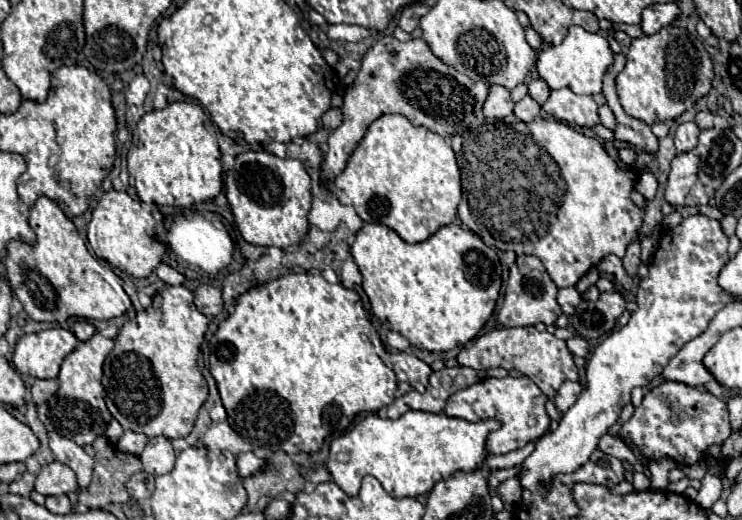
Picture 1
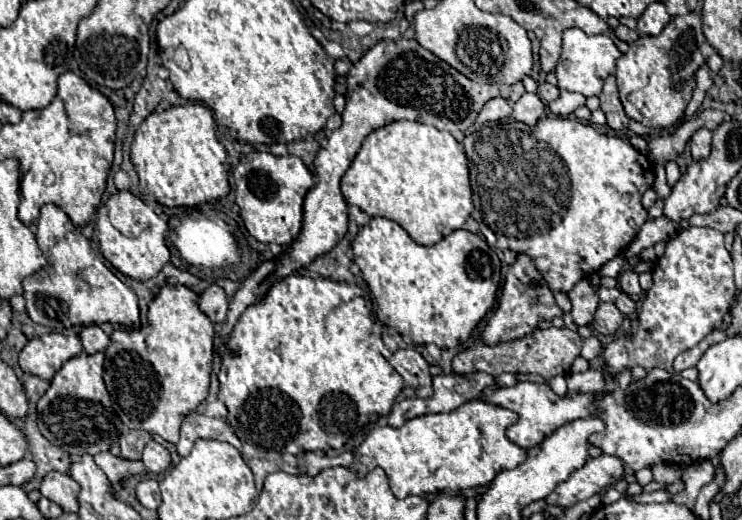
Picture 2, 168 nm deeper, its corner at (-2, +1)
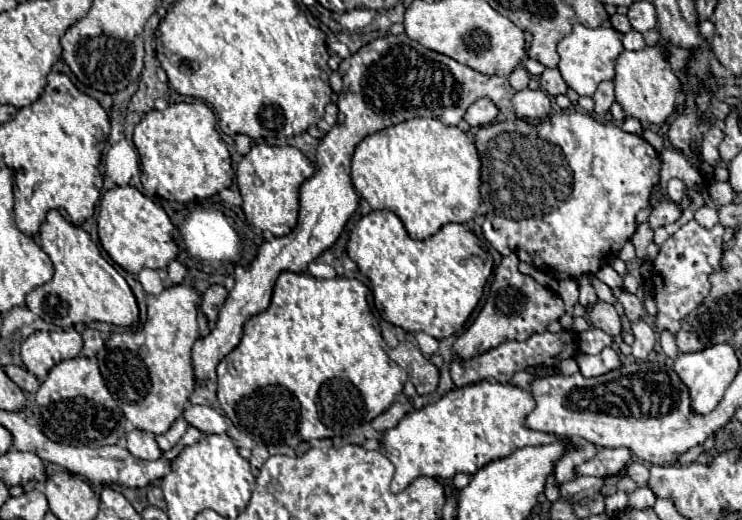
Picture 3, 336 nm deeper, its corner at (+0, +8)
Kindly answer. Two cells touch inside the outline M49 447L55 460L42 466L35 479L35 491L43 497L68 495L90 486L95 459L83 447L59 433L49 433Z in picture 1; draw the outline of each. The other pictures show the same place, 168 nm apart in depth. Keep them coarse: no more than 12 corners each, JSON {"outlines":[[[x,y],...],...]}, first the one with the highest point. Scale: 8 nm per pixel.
{"outlines":[[[49,433],[55,461],[76,475],[78,489],[90,486],[95,459],[59,433]],[[55,461],[42,466],[35,491],[43,497],[78,490],[70,467]]]}

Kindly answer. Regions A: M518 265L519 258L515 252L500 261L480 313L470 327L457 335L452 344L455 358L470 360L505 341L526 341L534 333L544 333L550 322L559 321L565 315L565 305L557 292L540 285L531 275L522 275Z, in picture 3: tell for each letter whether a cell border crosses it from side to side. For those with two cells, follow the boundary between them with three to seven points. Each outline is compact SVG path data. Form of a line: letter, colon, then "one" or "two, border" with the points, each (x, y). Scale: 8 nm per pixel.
A: one

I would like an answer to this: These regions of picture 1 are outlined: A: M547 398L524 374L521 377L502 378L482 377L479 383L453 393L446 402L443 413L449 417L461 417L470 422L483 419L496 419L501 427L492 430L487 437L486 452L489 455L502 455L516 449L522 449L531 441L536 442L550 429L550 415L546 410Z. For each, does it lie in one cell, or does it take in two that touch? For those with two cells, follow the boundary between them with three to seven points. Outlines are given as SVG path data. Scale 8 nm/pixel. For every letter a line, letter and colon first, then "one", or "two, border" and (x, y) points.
A: one

